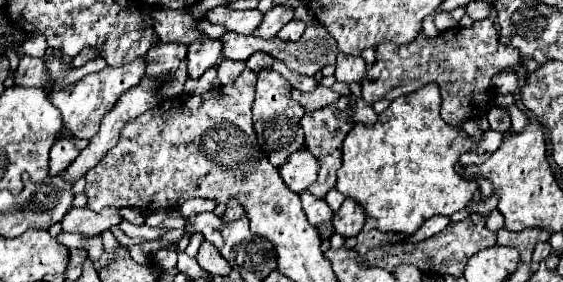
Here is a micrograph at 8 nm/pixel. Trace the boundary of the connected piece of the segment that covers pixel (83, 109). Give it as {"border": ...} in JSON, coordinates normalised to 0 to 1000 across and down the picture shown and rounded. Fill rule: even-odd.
{"border":[[[256,206],[217,227],[210,241],[188,234],[171,262],[149,270],[146,284],[139,284],[139,298],[124,298],[124,312],[110,312],[110,326],[92,326],[85,348],[110,397],[110,454],[99,489],[110,489],[117,468],[124,468],[131,489],[163,489],[174,468],[185,404],[192,404],[195,383],[202,383],[206,355],[224,319],[249,298],[249,284],[256,277],[256,241],[259,241]]]}

